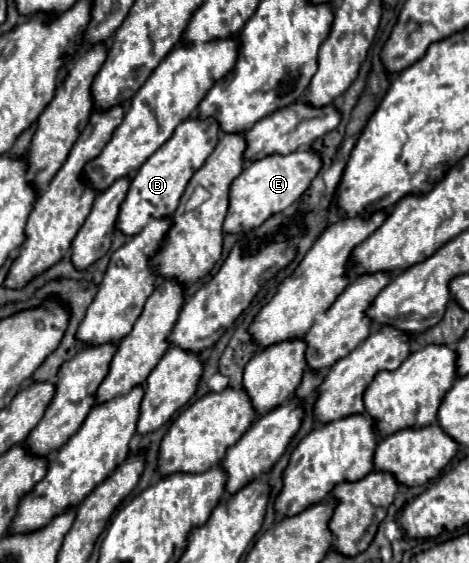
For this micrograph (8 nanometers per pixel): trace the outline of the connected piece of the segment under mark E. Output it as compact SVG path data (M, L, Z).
M314 149L308 151L294 151L288 155L272 153L260 161L250 163L242 175L230 187L230 207L224 221L224 231L238 233L244 229L260 227L272 213L280 213L298 201L312 179L320 173L322 159L320 153Z

